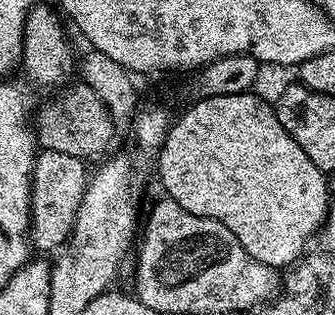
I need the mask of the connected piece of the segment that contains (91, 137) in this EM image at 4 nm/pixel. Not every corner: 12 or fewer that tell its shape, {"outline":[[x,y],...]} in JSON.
{"outline":[[86,83],[37,116],[39,147],[103,157],[117,125]]}

